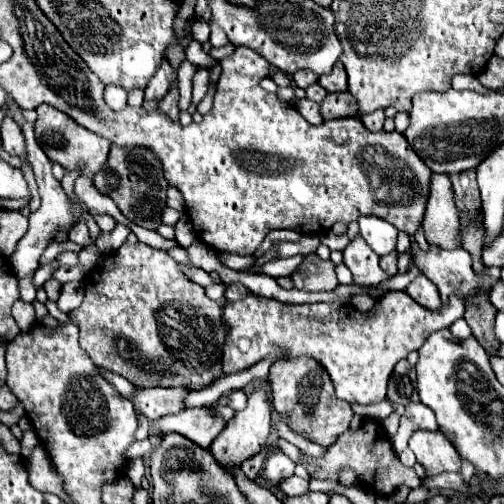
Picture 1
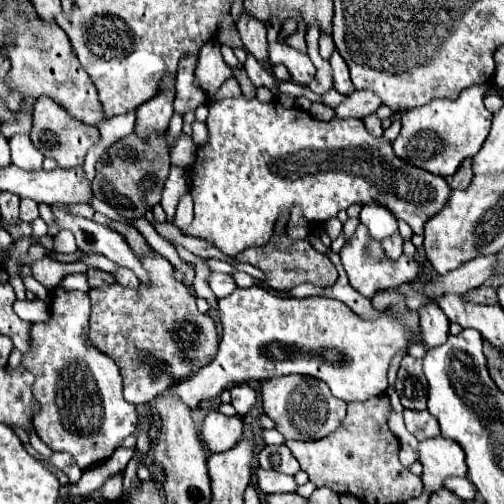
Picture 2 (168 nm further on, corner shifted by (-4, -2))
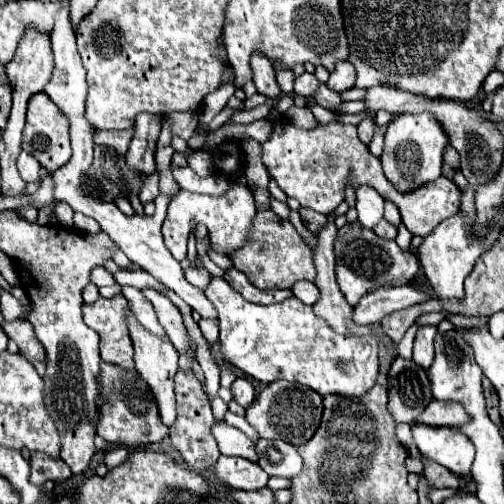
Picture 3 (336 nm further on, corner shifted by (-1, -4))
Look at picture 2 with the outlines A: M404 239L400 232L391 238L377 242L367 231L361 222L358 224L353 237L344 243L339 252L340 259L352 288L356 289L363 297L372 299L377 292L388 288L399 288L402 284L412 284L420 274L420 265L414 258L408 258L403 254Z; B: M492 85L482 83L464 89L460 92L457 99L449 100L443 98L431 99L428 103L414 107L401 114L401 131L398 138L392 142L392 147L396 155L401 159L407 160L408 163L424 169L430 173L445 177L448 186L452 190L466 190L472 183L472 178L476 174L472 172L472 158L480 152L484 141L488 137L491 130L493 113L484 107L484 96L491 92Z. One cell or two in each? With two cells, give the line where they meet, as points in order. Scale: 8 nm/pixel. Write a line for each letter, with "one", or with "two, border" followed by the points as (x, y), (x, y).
A: two, border (381, 242), (384, 254), (390, 261), (396, 260), (403, 254)
B: two, border (471, 159), (467, 157), (455, 172), (446, 178)

